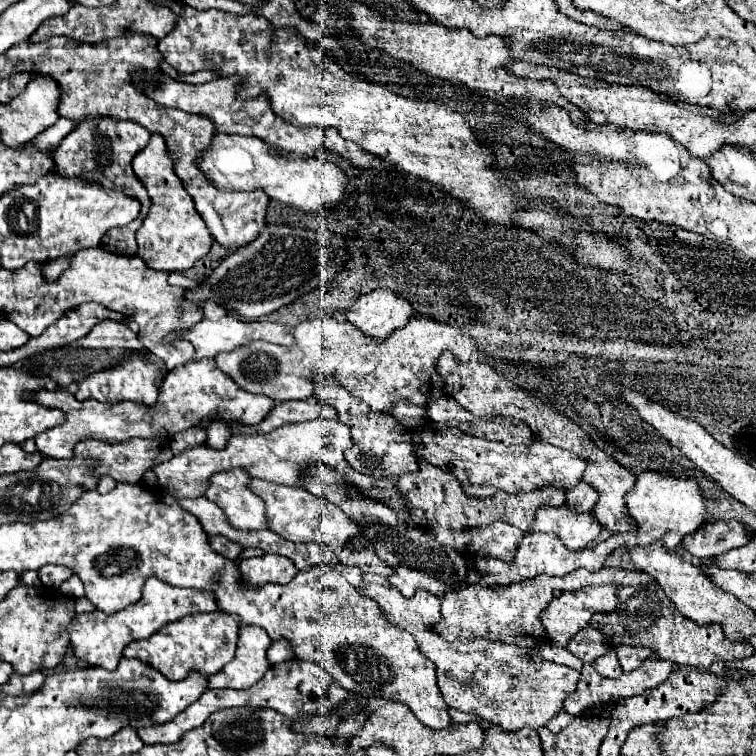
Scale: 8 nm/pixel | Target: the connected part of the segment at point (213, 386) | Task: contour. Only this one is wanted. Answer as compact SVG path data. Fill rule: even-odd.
M213 358L201 362L187 362L171 370L159 390L159 400L155 406L141 406L135 402L103 404L97 400L75 402L75 396L63 388L43 388L37 394L29 394L27 400L65 412L65 424L45 430L23 444L27 452L41 452L47 458L71 458L75 444L83 440L103 440L115 444L131 438L157 438L163 436L163 430L173 436L175 432L183 432L207 418L225 418L243 424L257 424L275 406L275 402L263 394L249 394L241 390L227 374L223 374L215 366Z

